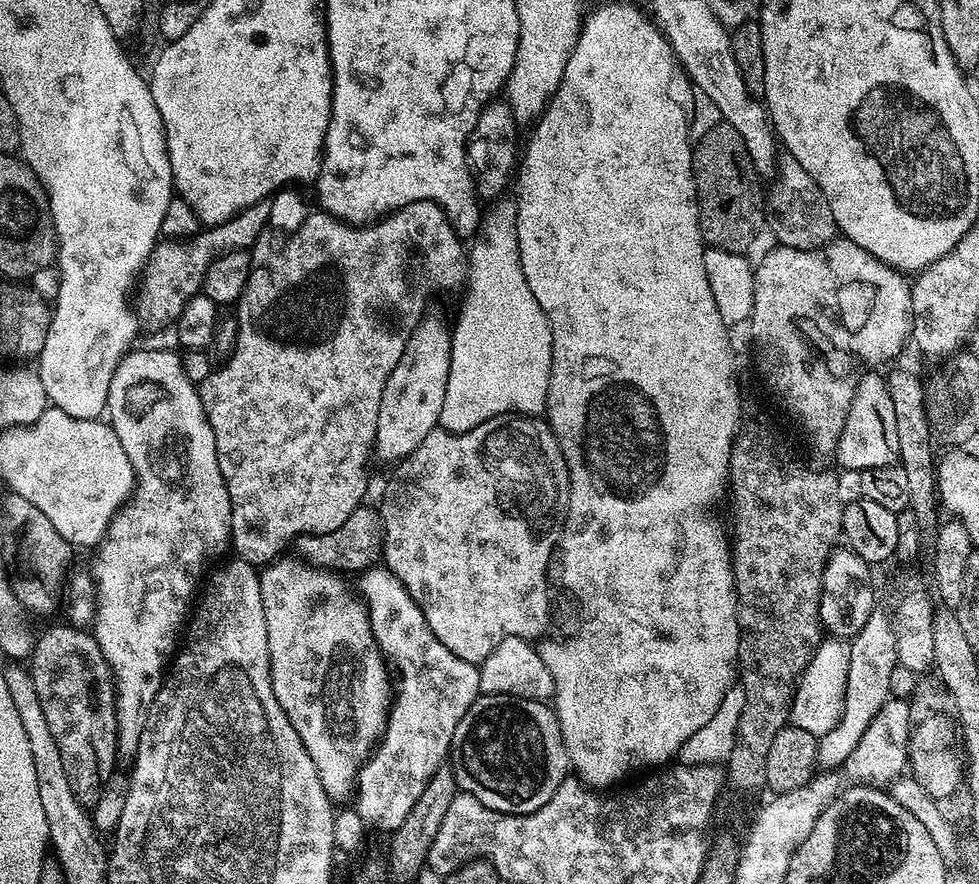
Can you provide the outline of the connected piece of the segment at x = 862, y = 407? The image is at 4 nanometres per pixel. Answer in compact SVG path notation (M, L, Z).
M873 370L858 382L854 402L850 402L850 414L846 414L846 426L842 426L842 434L836 444L834 459L853 474L874 466L890 466L900 458L898 418L895 417L887 379L883 375L880 377L880 374Z

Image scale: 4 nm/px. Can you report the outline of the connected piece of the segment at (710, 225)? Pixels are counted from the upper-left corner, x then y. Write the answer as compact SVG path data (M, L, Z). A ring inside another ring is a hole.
M718 123L692 150L692 176L696 179L696 202L700 205L700 233L710 248L747 253L766 224L766 188L757 174L750 150L734 126Z

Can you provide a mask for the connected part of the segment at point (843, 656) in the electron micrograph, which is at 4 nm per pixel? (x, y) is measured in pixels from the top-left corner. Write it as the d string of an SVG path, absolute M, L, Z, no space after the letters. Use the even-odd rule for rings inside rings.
M829 635L821 639L812 661L800 676L800 683L796 685L796 694L792 698L791 723L802 730L810 730L810 734L822 737L838 722L844 714L844 695L846 694L846 674L850 670L851 643L839 636Z

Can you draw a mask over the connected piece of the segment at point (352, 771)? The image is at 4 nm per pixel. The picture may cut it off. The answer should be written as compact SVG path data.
M277 558L260 572L262 610L266 610L266 638L274 698L290 718L290 726L302 738L306 754L318 770L322 790L334 802L355 793L361 769L381 743L394 701L394 680L388 677L389 661L372 629L370 609L352 593L345 577L303 558Z

